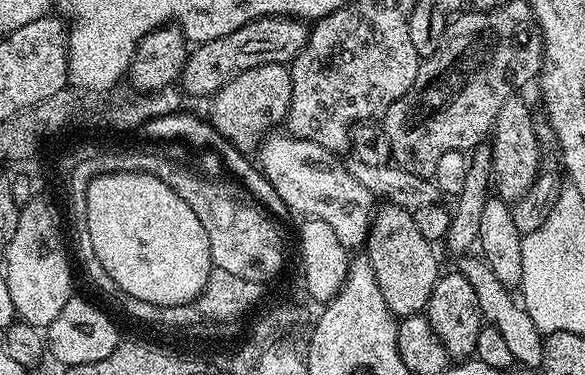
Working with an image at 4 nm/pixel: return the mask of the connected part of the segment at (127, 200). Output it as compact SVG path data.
M111 172L93 178L86 190L82 227L88 231L86 242L94 250L94 258L102 262L102 270L106 270L126 294L142 298L142 302L154 302L163 308L193 303L205 291L208 275L214 272L210 238L206 238L206 230L202 230L198 214L194 214L166 182L154 178L154 174Z

